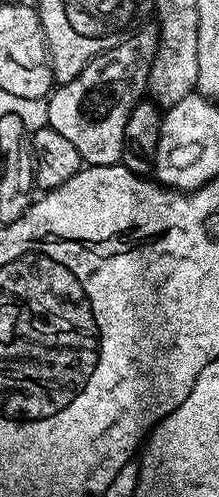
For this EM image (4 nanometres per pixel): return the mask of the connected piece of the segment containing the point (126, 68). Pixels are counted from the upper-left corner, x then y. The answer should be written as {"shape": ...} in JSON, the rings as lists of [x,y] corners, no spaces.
{"shape":[[[144,23],[116,48],[90,60],[73,82],[58,85],[46,97],[47,127],[77,146],[84,165],[109,166],[122,161],[125,122],[129,122],[133,106],[144,99],[158,45],[158,27]]]}

